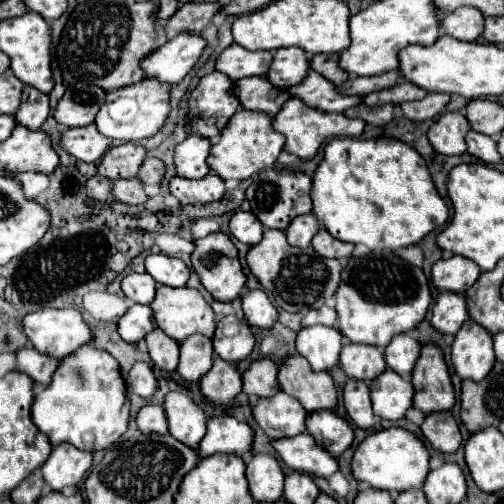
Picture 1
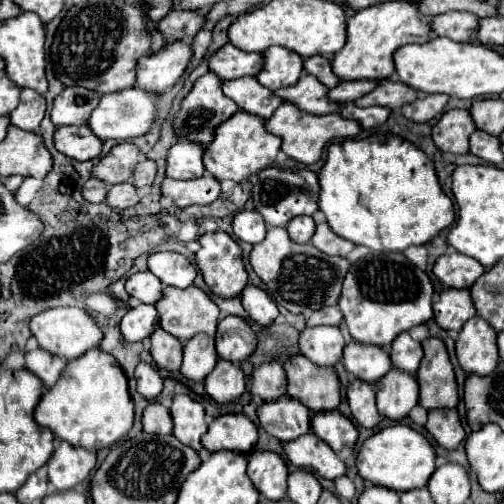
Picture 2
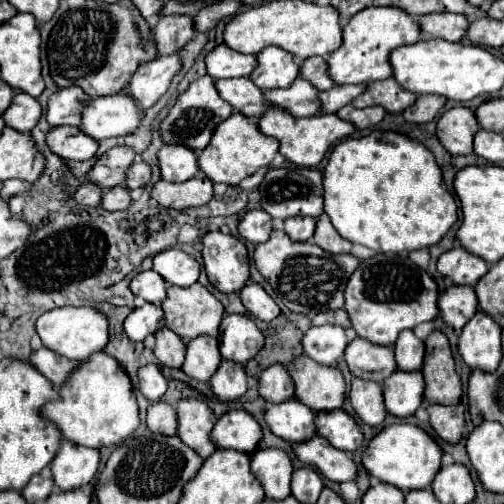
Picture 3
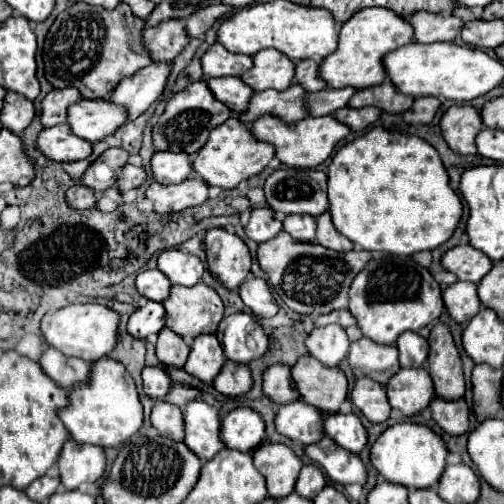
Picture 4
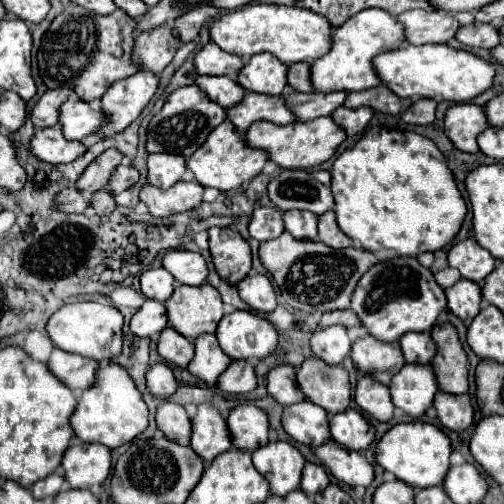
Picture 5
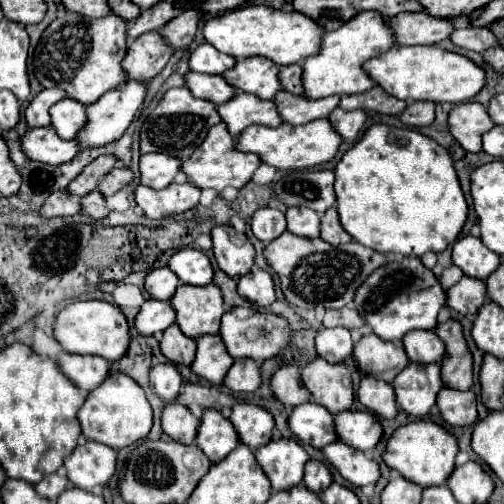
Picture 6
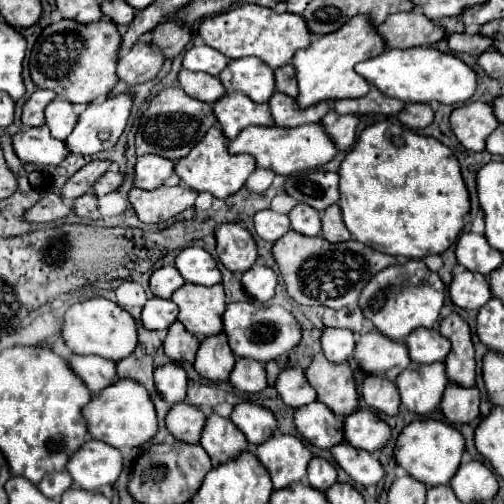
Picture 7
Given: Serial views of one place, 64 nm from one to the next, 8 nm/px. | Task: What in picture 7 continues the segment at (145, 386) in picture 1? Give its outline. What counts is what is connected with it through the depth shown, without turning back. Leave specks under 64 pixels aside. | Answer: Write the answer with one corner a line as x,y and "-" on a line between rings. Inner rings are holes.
168,362
154,372
156,388
162,394
162,398
170,404
182,402
188,390
188,376
186,370
178,362

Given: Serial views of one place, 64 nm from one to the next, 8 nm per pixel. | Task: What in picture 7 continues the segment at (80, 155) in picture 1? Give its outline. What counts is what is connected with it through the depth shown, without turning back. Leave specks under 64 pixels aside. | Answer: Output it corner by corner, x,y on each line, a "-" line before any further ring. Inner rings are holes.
44,126
22,128
12,136
12,148
24,164
60,164
70,154

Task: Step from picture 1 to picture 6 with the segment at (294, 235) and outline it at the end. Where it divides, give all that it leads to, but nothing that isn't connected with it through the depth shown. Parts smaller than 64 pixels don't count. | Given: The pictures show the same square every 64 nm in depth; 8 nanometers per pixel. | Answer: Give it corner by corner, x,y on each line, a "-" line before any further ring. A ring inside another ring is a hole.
288,208
286,210
288,230
296,236
318,238
320,236
320,216
310,208

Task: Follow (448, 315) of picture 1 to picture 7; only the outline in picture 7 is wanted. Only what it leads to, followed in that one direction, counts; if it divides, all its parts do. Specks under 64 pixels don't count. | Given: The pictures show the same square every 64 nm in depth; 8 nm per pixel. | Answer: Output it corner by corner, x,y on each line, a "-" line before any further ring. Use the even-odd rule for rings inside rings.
464,270
454,276
450,284
450,298
460,308
478,310
492,298
492,292
484,274

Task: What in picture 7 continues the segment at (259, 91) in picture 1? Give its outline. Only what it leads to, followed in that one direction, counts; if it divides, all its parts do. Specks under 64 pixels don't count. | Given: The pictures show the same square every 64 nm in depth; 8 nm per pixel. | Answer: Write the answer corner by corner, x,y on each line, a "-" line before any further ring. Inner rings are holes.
180,70
178,72
178,86
192,98
212,104
220,96
224,96
224,86
218,82
216,76
204,74
204,72
192,72
192,70

